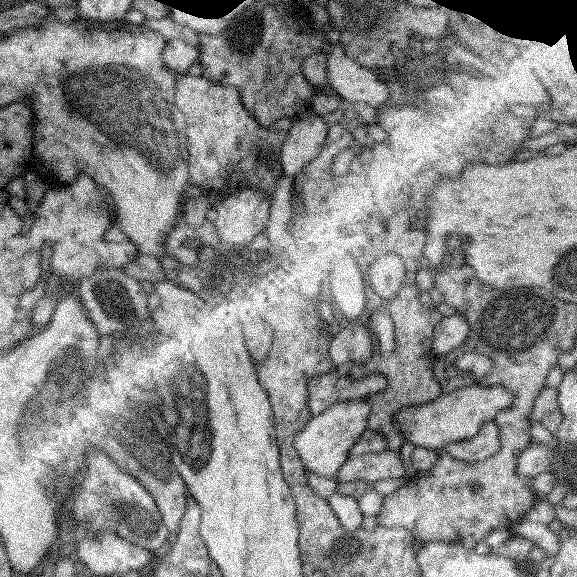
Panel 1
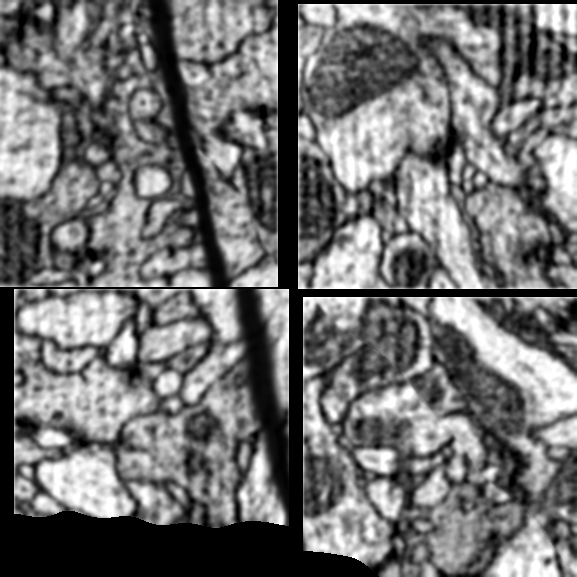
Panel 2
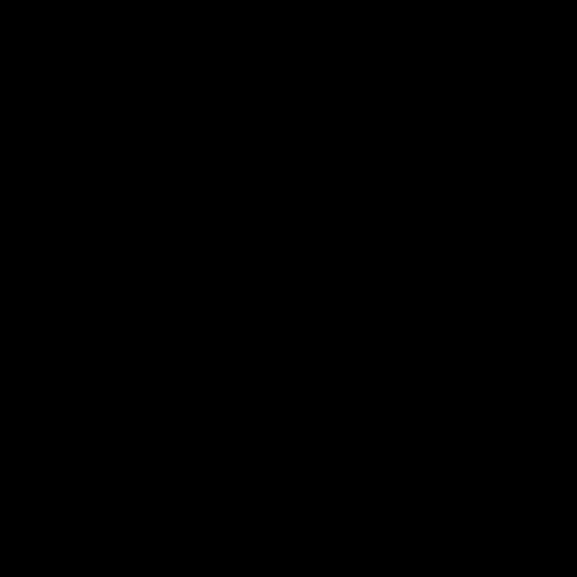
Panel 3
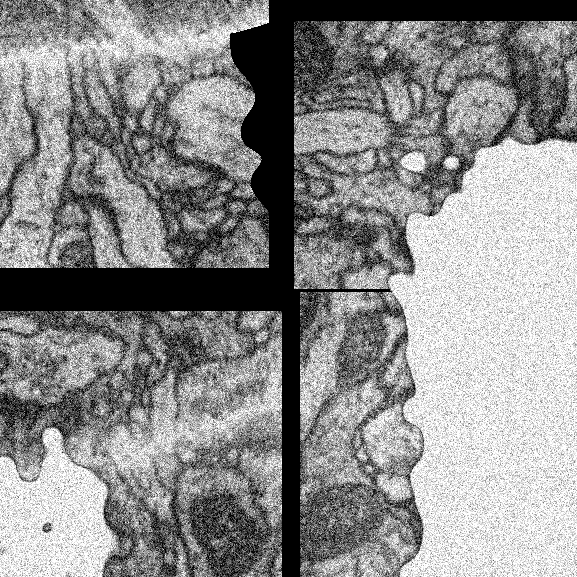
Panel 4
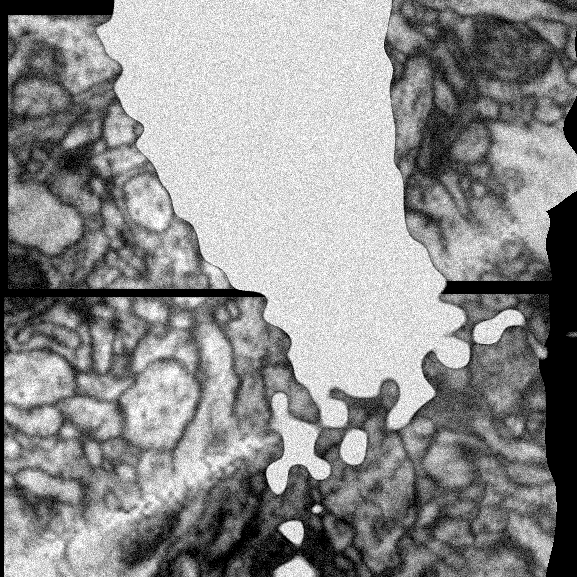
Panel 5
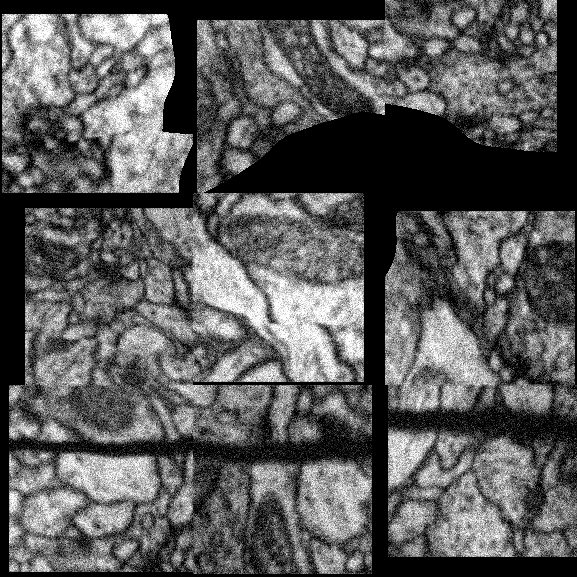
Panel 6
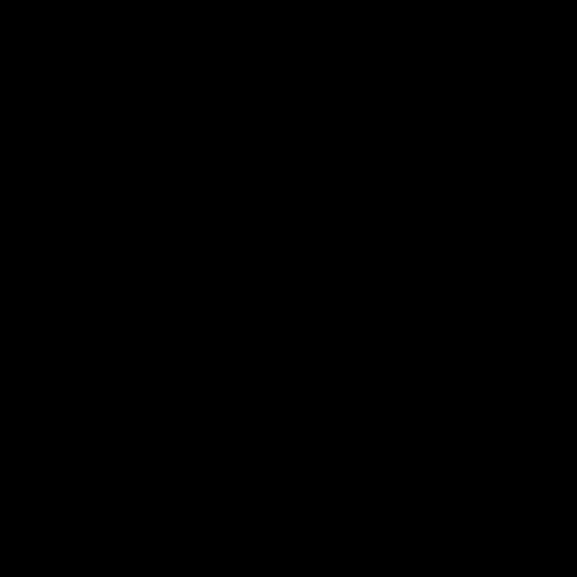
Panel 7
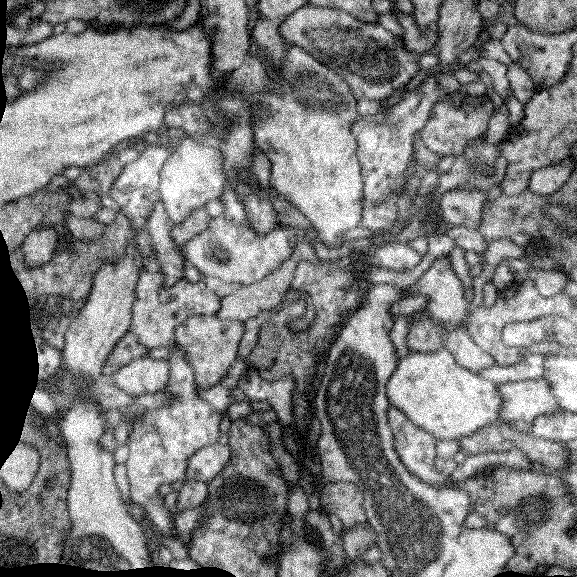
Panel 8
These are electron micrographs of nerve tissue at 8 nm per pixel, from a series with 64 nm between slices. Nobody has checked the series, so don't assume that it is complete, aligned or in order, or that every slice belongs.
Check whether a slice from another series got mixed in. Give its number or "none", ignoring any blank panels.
none

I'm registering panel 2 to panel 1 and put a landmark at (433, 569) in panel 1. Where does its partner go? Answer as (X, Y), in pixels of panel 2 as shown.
(107, 466)

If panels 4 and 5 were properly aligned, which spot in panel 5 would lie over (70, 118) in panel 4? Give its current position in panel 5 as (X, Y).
(411, 155)

